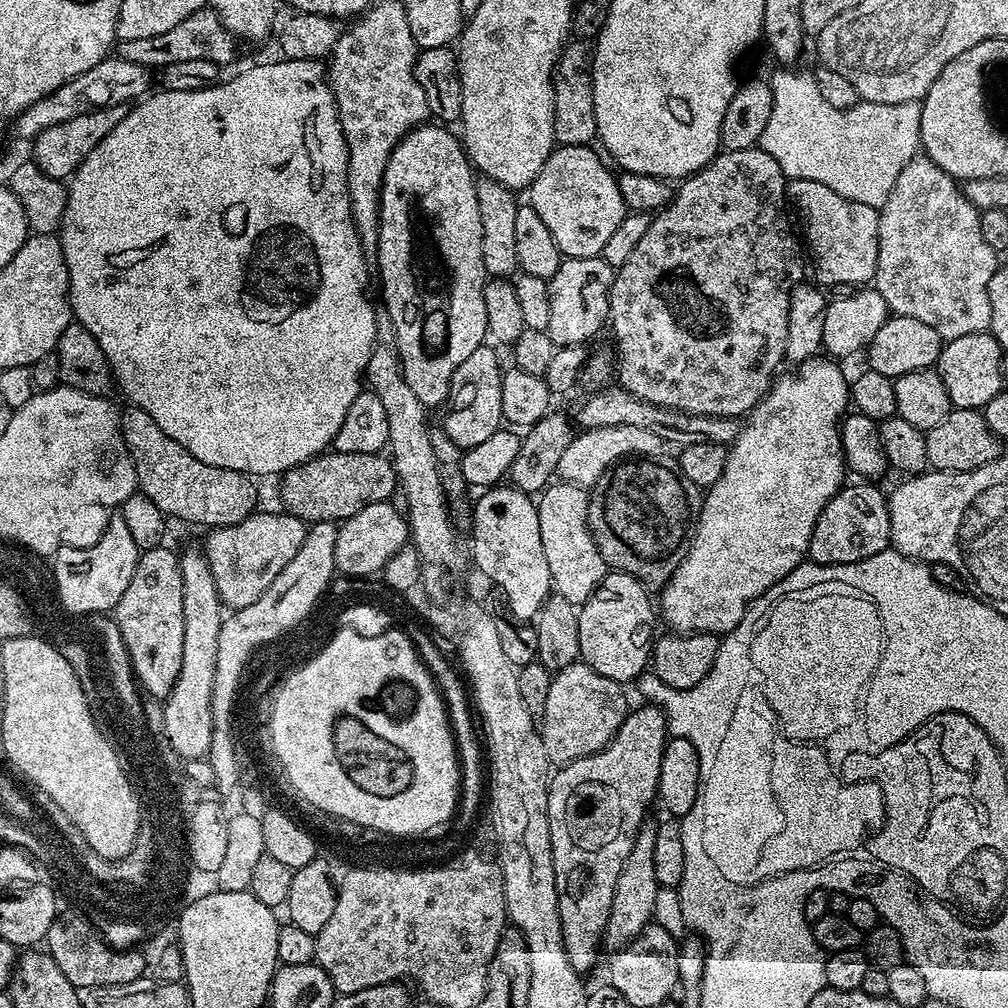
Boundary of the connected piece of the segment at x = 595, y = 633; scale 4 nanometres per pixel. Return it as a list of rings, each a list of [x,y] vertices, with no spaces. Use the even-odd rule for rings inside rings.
[[[608,570],[594,594],[590,594],[586,603],[579,605],[580,660],[598,670],[602,678],[627,685],[628,680],[634,679],[636,675],[639,677],[649,667],[654,643],[652,627],[656,620],[658,624],[658,616],[654,611],[653,597],[651,600],[648,596],[651,596],[649,589],[638,578],[625,572]]]

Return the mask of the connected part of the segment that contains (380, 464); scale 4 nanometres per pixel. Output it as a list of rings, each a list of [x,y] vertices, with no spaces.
[[[328,450],[283,473],[280,482],[280,500],[284,503],[281,505],[305,522],[349,520],[354,514],[358,514],[358,510],[374,502],[391,501],[392,491],[395,493],[398,488],[391,459],[379,452],[346,454]]]

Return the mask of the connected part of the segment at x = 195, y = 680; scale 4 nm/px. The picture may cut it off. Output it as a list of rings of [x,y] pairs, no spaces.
[[[199,547],[179,553],[182,570],[182,668],[178,670],[176,685],[166,697],[162,723],[174,730],[170,737],[178,756],[184,760],[207,757],[212,745],[212,687],[218,662],[218,634],[226,619],[220,602],[210,562]]]

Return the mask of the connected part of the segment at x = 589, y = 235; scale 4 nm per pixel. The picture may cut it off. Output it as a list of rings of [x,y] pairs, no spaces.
[[[587,144],[553,147],[542,170],[538,170],[534,182],[526,190],[527,203],[538,210],[538,218],[542,218],[550,229],[550,235],[554,237],[554,242],[558,242],[558,250],[564,258],[601,255],[606,241],[614,235],[618,226],[622,226],[626,215],[618,179],[604,165],[605,157],[594,149]]]

